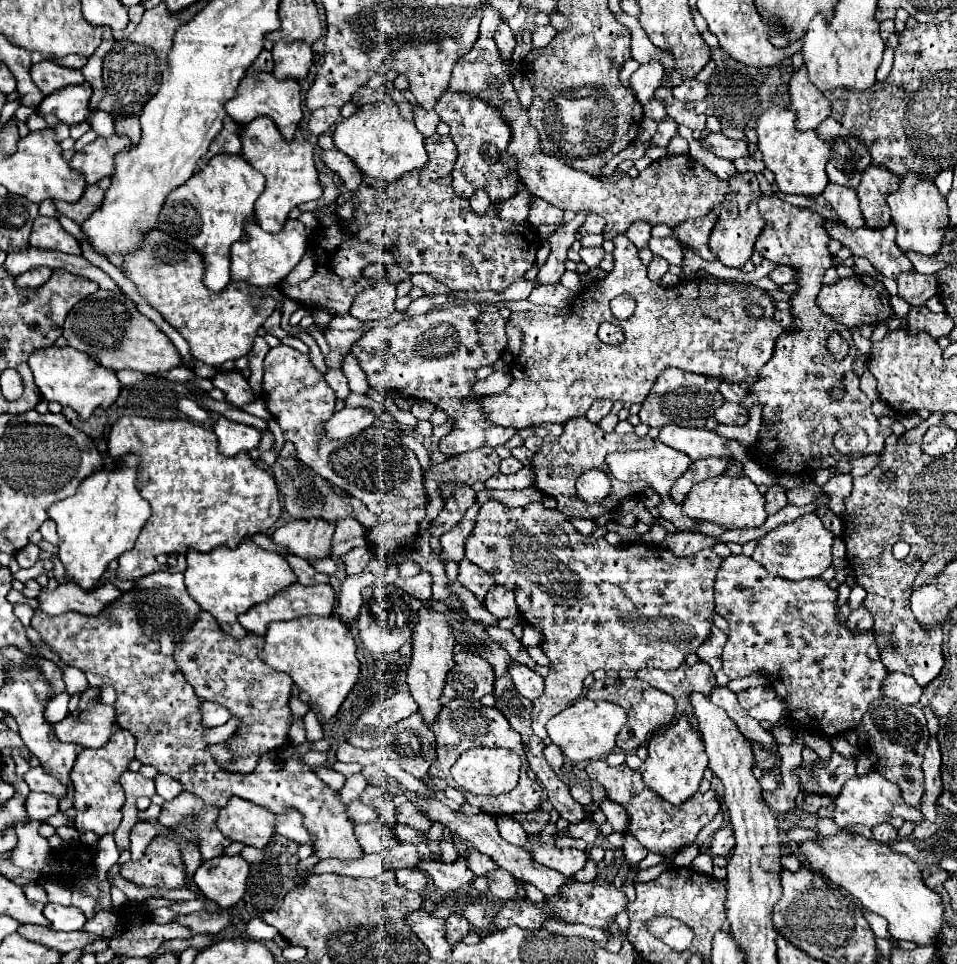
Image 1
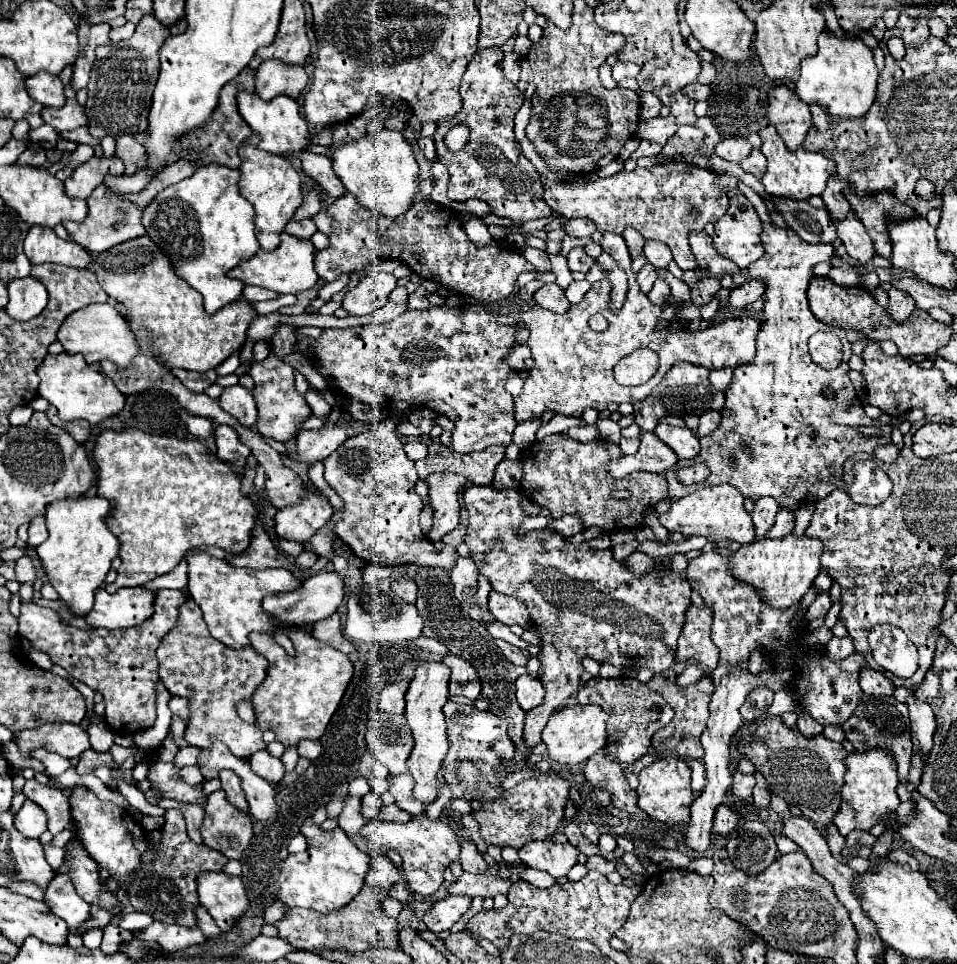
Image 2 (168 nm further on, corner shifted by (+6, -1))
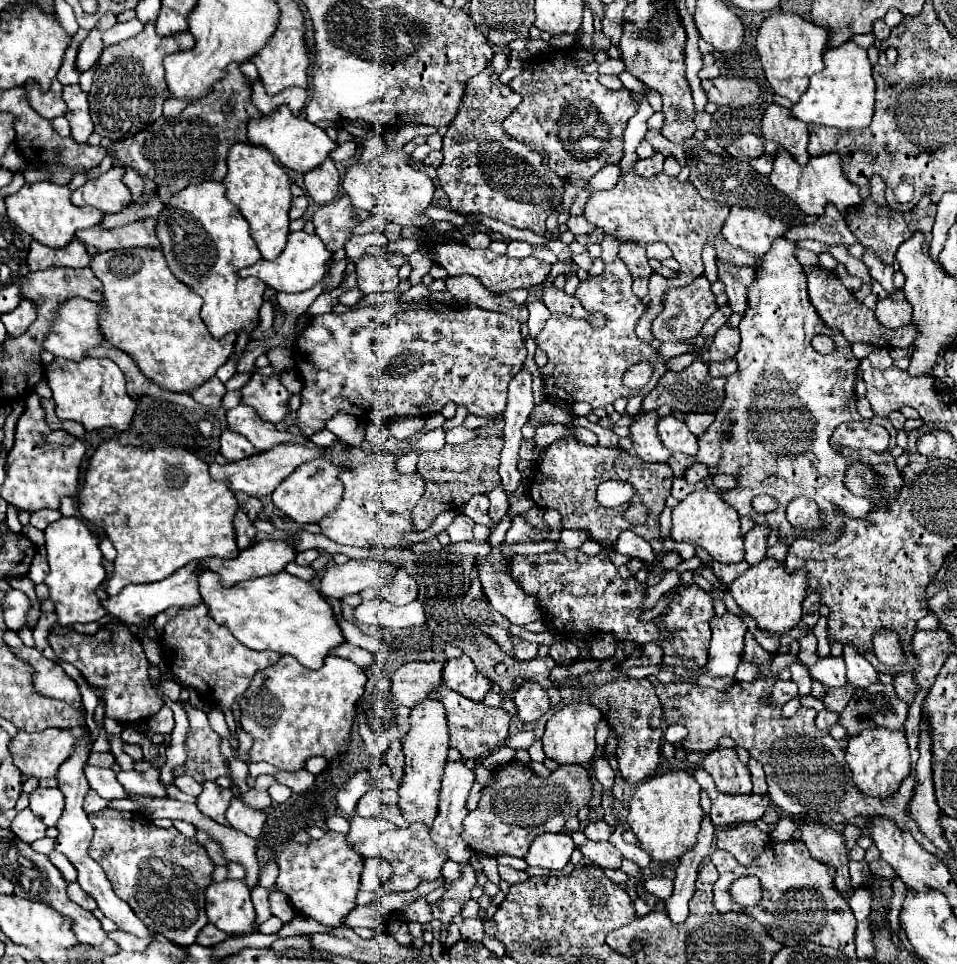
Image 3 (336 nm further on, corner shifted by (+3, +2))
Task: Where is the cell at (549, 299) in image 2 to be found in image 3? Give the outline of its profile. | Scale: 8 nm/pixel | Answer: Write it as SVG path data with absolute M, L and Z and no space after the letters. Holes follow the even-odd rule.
M546 284L542 288L542 302L546 304L546 308L550 312L560 312L560 314L568 314L568 316L584 316L586 310L582 308L582 304L566 294L564 290L558 290L554 284Z

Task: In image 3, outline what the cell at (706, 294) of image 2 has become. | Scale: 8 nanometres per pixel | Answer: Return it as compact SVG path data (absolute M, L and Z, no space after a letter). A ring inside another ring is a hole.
M706 276L696 278L692 284L684 288L672 288L664 296L664 310L658 314L658 318L652 324L652 334L660 342L678 342L678 340L690 340L696 338L702 324L706 322L708 316L712 316L718 310L716 298L710 290L710 280Z

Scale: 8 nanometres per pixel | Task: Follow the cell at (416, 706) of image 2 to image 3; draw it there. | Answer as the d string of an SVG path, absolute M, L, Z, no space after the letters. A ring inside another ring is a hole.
M426 696L420 700L410 714L410 732L402 740L402 752L406 756L406 766L404 766L404 780L400 782L398 794L400 794L400 810L408 822L424 822L432 826L432 820L436 818L438 812L438 794L440 794L440 780L444 776L444 766L446 766L446 754L448 754L448 740L450 740L450 730L448 730L448 720L446 720L446 710L440 700L434 696Z

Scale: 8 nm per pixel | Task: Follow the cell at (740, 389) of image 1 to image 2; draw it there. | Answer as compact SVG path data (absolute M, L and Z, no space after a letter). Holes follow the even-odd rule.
M717 369L717 371L711 371L709 375L709 381L715 389L719 391L725 391L731 383L731 377L733 377L733 369Z

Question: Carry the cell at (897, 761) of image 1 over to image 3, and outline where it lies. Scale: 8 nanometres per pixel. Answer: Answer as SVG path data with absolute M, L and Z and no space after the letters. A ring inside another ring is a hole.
M876 682L872 688L856 688L848 706L840 714L838 724L842 724L848 736L858 736L866 728L888 728L904 730L908 718L908 704L904 704L892 684Z

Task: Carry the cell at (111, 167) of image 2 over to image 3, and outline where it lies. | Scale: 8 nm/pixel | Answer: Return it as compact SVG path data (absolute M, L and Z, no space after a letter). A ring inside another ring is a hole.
M112 166L108 172L94 180L86 180L84 186L72 192L72 204L76 206L94 206L104 214L120 212L126 204L132 202L128 186L122 182L122 166Z

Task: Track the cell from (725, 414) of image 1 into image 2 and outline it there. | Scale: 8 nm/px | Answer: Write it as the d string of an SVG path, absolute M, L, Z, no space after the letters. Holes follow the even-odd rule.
M707 411L699 417L699 427L697 427L697 433L703 437L703 435L709 435L711 431L717 429L717 425L721 423L721 413L719 411Z

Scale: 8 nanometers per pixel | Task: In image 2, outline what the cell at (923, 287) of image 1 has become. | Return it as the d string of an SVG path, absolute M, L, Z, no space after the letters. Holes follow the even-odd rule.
M889 289L889 305L885 311L891 315L895 323L903 323L915 311L915 299L901 289Z

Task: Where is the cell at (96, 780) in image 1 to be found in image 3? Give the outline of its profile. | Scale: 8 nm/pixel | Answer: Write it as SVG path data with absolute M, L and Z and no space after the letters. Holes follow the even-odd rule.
M100 810L90 814L90 822L94 826L94 838L90 844L90 856L104 868L114 892L130 904L136 916L152 930L162 934L174 944L194 944L198 932L208 924L204 912L204 892L212 882L214 860L206 854L204 846L196 844L192 838L180 834L174 826L164 830L156 828L150 820L138 818L132 812L120 810Z

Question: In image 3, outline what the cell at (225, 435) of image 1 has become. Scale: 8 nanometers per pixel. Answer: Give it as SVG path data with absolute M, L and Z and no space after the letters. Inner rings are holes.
M222 430L220 436L220 454L228 460L228 462L236 462L236 460L244 460L254 456L258 450L240 434L232 432L232 430Z

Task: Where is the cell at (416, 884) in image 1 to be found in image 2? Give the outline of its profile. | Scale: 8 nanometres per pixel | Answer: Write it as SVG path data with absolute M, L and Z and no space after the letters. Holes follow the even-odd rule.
M375 855L371 857L371 865L365 877L365 885L369 887L383 887L389 889L393 883L397 883L401 877L401 873L393 867L393 863L383 857L383 855Z

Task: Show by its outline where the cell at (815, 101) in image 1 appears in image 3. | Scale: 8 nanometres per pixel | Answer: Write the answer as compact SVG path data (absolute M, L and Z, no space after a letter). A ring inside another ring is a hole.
M770 104L770 106L766 108L766 112L764 112L764 116L762 116L762 134L764 134L766 138L774 140L778 146L784 146L784 148L794 156L796 162L800 162L800 164L806 164L806 162L808 162L808 158L810 158L810 154L808 154L808 150L806 150L808 138L810 138L810 134L808 134L808 124L804 124L802 120L796 120L786 108L782 108L782 106L778 106L778 104Z

